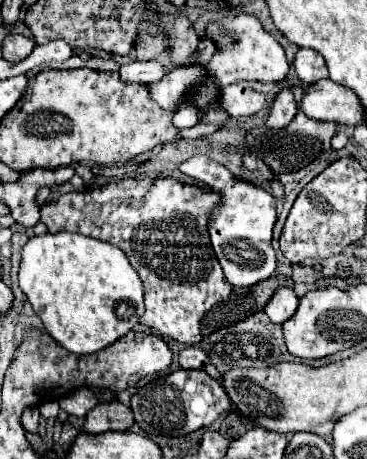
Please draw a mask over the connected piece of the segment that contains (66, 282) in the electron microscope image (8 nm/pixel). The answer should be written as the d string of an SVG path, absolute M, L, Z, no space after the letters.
M57 232L33 236L21 252L19 286L43 320L45 330L69 352L93 354L139 324L143 308L143 286L127 256L101 240Z

